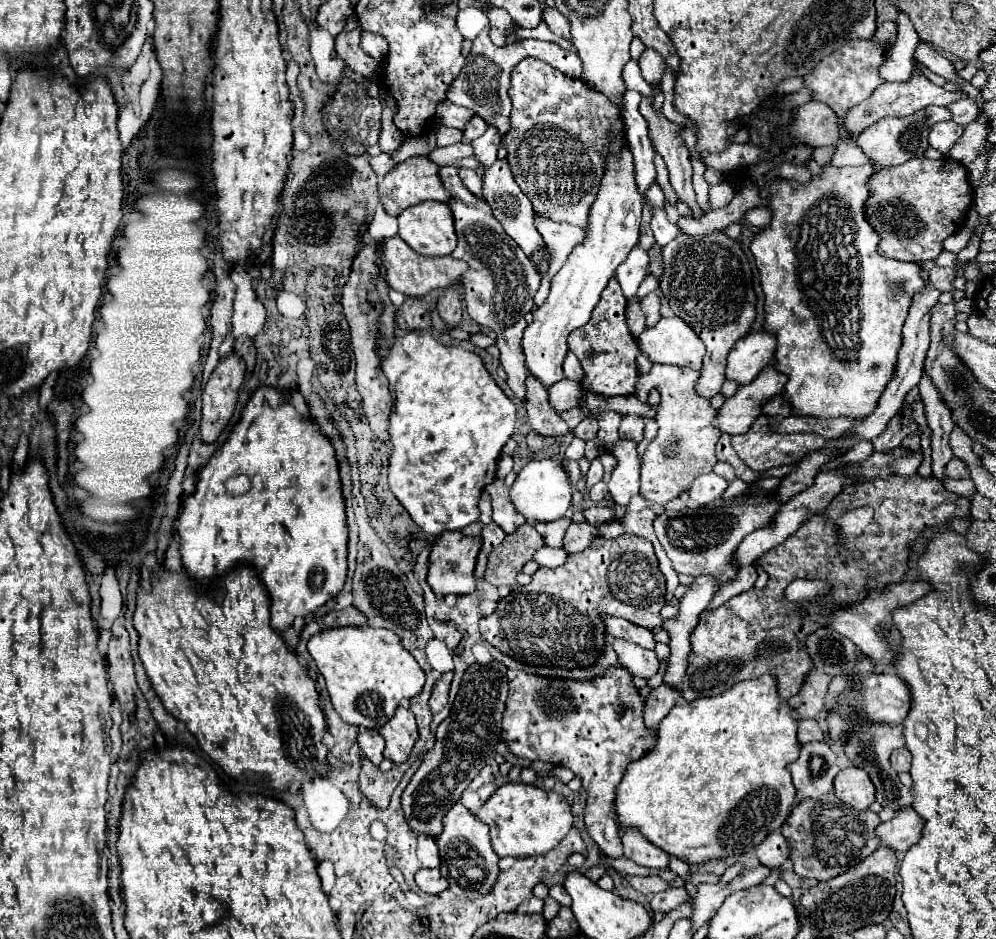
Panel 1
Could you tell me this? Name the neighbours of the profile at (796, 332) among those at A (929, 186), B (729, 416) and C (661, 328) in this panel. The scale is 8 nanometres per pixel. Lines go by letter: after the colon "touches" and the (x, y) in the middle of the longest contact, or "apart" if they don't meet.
A: touches (877, 230)
B: touches (783, 374)
C: apart

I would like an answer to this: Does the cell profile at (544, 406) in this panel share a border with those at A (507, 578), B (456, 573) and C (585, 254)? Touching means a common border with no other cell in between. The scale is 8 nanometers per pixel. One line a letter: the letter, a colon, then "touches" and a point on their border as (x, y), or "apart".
A: apart
B: apart
C: touches (538, 380)

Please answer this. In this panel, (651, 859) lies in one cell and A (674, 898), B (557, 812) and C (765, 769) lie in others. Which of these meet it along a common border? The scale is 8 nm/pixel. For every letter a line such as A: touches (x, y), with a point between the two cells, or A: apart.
A: apart
B: apart
C: touches (648, 839)

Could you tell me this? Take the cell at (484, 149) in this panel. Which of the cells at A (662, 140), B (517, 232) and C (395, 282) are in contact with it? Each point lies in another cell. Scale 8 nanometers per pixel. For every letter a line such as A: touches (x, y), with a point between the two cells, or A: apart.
A: apart
B: touches (491, 165)
C: apart

